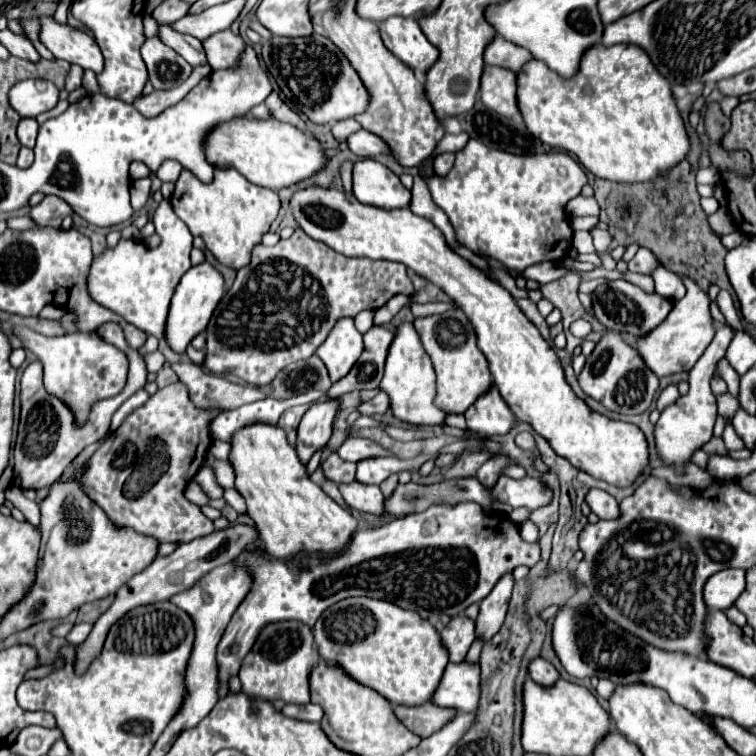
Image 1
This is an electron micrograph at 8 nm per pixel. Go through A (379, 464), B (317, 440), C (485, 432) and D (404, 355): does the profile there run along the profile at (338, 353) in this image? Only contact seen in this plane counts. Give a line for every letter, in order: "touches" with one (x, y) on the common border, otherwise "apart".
A: apart
B: apart
C: apart
D: apart

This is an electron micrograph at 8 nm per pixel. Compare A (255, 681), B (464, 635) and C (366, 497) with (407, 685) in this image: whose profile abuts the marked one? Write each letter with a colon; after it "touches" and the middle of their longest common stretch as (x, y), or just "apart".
A: touches (315, 644)
B: touches (444, 648)
C: apart

